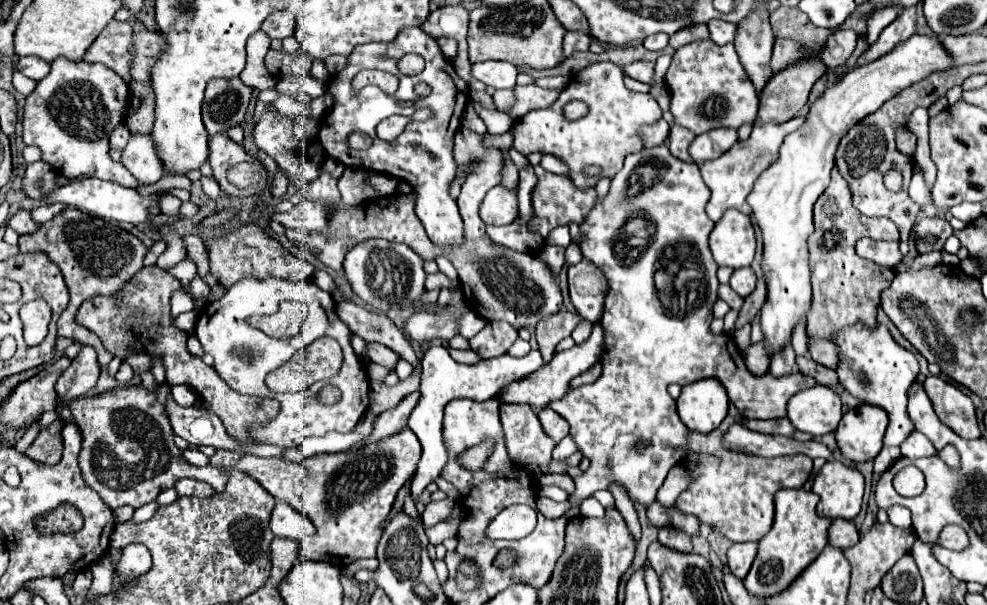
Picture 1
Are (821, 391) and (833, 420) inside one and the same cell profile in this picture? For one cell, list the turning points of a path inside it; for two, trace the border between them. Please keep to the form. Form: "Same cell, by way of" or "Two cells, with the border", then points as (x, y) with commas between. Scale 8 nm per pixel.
Same cell, by way of (825, 406)

